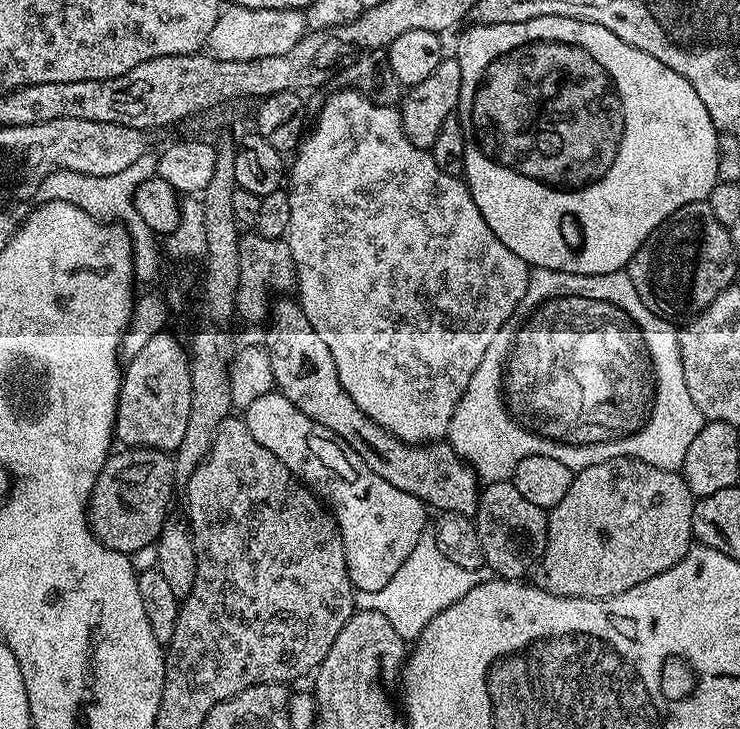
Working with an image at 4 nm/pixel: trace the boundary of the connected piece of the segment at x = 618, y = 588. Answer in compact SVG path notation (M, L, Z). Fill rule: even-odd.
M619 456L618 458L606 458L606 462L598 462L594 466L586 466L581 472L573 475L572 481L570 482L570 490L566 490L566 498L562 498L562 502L558 502L558 506L554 506L548 512L548 541L546 542L546 550L544 551L543 557L538 565L538 572L544 575L542 580L543 587L547 588L549 592L555 594L555 596L569 596L570 598L582 598L583 596L587 600L605 600L611 596L617 596L618 594L626 594L626 590L634 590L634 586L642 586L642 582L650 582L650 578L654 578L658 574L662 574L666 570L670 570L670 566L674 566L678 561L683 558L688 552L688 549L693 547L694 537L692 535L692 515L694 514L694 506L696 500L692 495L690 486L685 482L683 475L679 471L671 472L665 468L659 468L658 466L650 466L650 462L642 462L638 458L633 456Z

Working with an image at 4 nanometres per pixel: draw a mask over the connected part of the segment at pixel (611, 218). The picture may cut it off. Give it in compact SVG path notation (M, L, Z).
M543 16L542 18L534 18L526 22L514 22L513 24L476 24L469 30L468 41L461 46L458 59L462 70L458 115L466 138L466 162L464 163L463 179L467 183L482 218L486 218L486 226L490 226L490 230L494 230L498 242L502 242L502 246L506 246L506 250L514 250L514 254L518 254L518 258L522 258L525 264L532 268L549 268L550 270L569 272L570 274L610 274L611 272L627 269L630 258L638 250L638 246L642 246L642 242L646 242L648 235L667 216L673 216L677 210L690 202L707 200L708 195L712 192L712 187L718 182L716 178L716 171L718 170L718 129L710 118L702 98L698 98L698 90L694 90L694 86L690 86L690 82L686 82L686 78L682 78L682 74L674 74L674 70L670 70L670 66L658 62L658 58L622 42L622 38L618 38L618 34L606 30L606 26L598 26L589 20L575 20L565 16Z

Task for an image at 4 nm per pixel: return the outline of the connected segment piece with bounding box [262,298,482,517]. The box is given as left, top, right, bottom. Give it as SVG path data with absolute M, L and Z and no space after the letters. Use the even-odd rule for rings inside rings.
M280 298L271 307L272 325L262 339L263 347L268 350L272 383L283 396L290 398L306 418L314 418L322 426L334 430L378 474L386 478L390 486L414 494L414 498L423 500L425 505L436 507L440 512L457 512L463 516L475 517L476 507L480 502L481 481L475 468L461 458L447 442L429 442L427 444L406 444L382 426L375 424L346 394L340 384L334 358L326 350L326 342L310 326L306 314L299 303L292 298Z

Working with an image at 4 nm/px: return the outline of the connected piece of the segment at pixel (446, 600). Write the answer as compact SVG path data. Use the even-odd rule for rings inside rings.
M426 530L422 538L418 538L418 546L414 546L410 558L402 562L398 574L394 574L394 578L390 578L390 582L386 582L382 590L356 592L354 604L357 609L378 614L384 613L384 604L444 604L450 606L458 602L458 598L470 594L470 590L474 590L474 586L478 586L480 582L481 577L474 574L473 569L454 566L454 562L450 562L450 558L446 558L446 554L438 550L435 535Z

